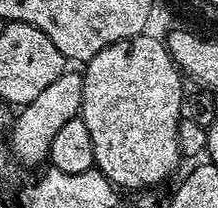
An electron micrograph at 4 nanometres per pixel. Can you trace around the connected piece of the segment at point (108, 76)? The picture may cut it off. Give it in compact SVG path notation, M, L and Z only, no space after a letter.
M146 31L137 37L111 43L111 47L103 47L99 55L83 65L83 99L79 116L83 123L87 123L87 131L91 135L93 163L121 191L152 190L157 187L153 185L167 180L176 171L177 164L183 161L177 138L177 127L183 120L183 74L173 61L164 40L160 36L152 37L151 34Z

